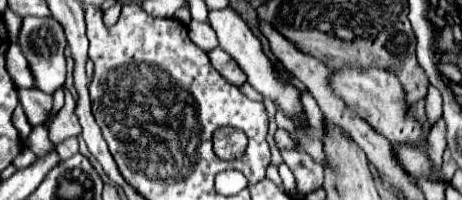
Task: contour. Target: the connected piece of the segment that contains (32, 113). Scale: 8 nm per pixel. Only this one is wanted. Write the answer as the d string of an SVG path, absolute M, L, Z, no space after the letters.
M18 89L18 97L32 127L38 127L48 119L52 111L52 95L46 95L38 89Z

